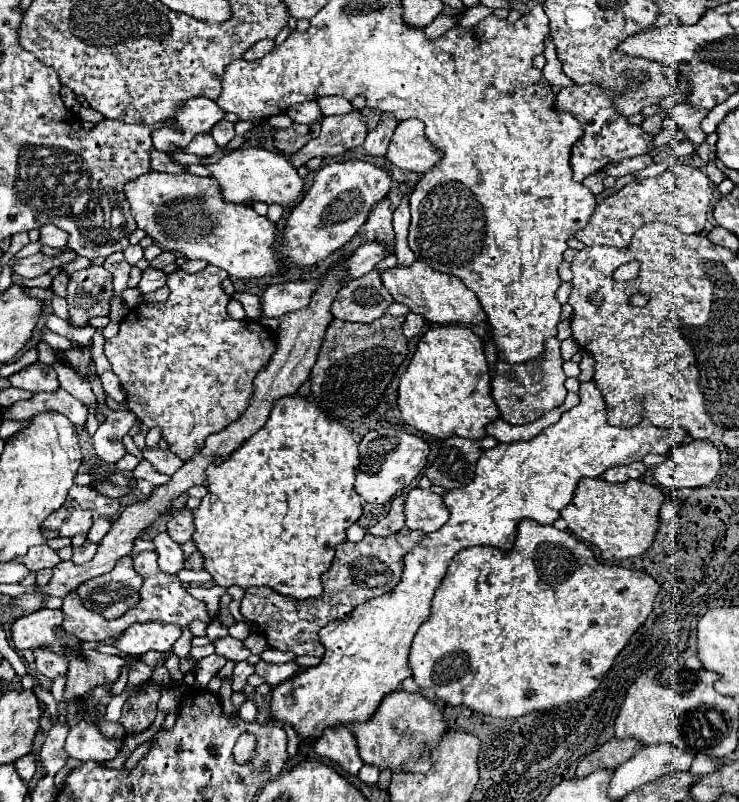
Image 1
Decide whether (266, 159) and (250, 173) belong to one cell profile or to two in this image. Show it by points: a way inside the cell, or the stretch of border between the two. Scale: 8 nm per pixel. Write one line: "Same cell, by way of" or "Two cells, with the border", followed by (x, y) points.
Same cell, by way of (263, 165)

